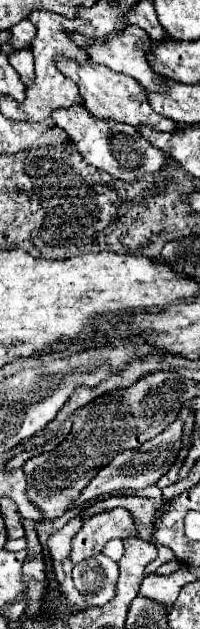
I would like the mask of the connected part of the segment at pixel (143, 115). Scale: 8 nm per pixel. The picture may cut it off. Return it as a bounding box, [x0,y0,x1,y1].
[55,57,177,133]

